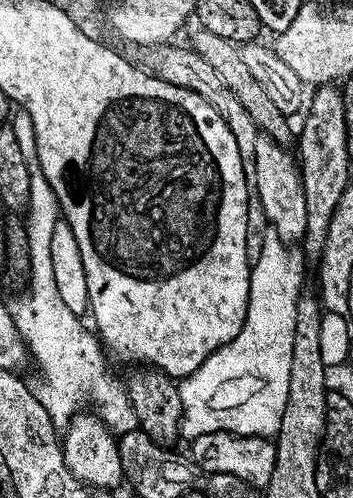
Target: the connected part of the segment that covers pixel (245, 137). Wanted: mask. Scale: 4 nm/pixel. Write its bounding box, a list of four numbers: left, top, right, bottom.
[143,43,270,266]

